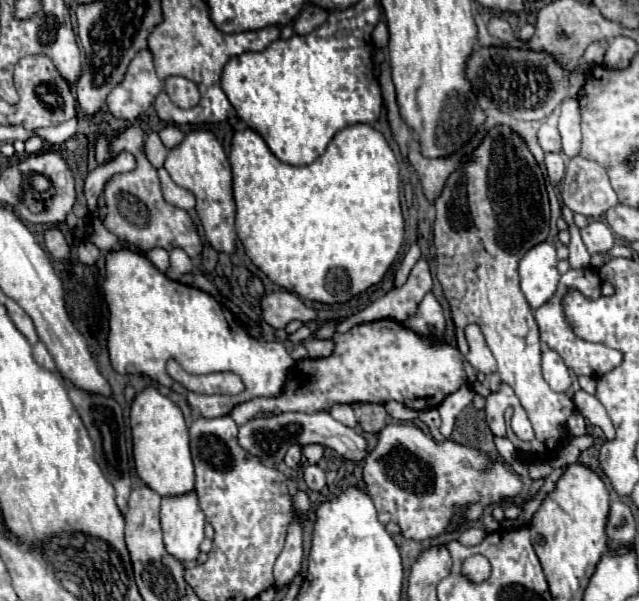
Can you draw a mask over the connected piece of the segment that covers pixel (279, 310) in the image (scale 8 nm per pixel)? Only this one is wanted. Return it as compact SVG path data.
M274 291L262 297L262 317L274 329L284 329L294 319L310 323L316 315L318 311L314 307L304 305L296 293Z

